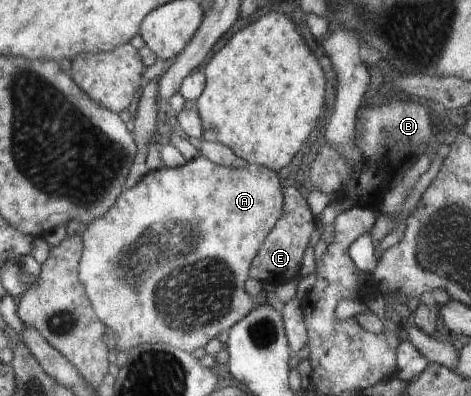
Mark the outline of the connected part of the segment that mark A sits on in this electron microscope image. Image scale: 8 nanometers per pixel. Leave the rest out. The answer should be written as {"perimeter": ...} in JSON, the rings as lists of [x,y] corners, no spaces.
{"perimeter":[[[202,155],[186,161],[182,166],[148,171],[134,188],[124,189],[124,192],[116,198],[116,204],[104,216],[100,216],[98,220],[89,224],[81,236],[83,249],[78,267],[78,278],[100,322],[103,322],[106,328],[112,328],[124,346],[134,346],[140,342],[166,343],[189,353],[194,352],[196,348],[204,348],[221,332],[230,330],[257,306],[254,300],[251,300],[250,293],[246,292],[245,282],[248,280],[254,257],[258,254],[266,236],[274,228],[276,221],[282,216],[284,206],[282,186],[279,173],[271,171],[266,166],[248,163],[246,168],[230,168],[230,166],[220,166],[220,164],[210,162]]]}

